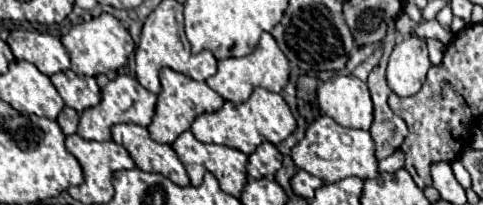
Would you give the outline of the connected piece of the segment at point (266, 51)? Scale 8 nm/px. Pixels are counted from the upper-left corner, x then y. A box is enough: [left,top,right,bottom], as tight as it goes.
[206,33,290,103]

